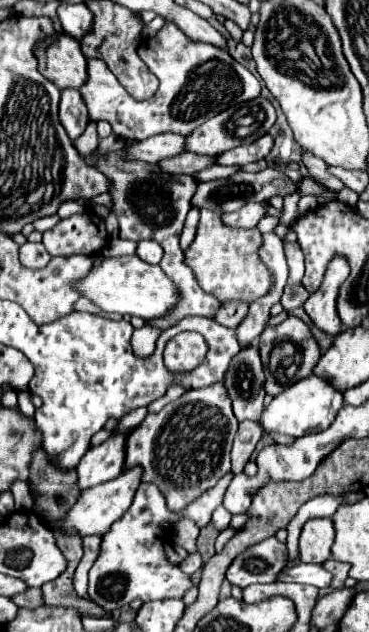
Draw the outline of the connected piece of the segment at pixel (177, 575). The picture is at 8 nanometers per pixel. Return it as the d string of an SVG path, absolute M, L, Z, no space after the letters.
M233 473L221 477L221 481L213 489L207 489L201 497L197 497L197 501L191 501L185 509L181 509L181 513L173 513L165 505L165 497L159 493L157 485L141 483L133 505L103 535L99 557L89 571L89 599L101 605L105 611L127 607L133 599L141 599L143 603L181 599L183 593L193 587L193 583L191 577L179 569L179 565L173 565L167 559L165 543L169 543L169 535L161 527L161 523L177 523L179 519L191 519L197 523L197 527L205 527L211 521L213 511L223 503L223 495L231 479Z

